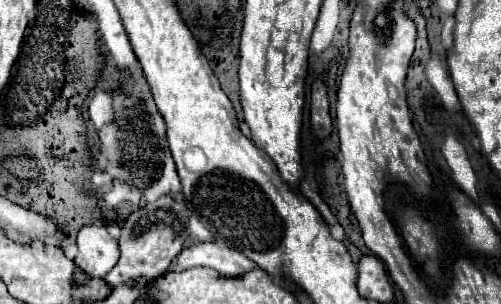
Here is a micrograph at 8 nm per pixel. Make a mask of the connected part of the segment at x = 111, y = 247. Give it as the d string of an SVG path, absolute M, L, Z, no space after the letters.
M94 222L78 232L78 256L74 264L90 278L104 278L118 262L118 242L110 238L104 222Z

